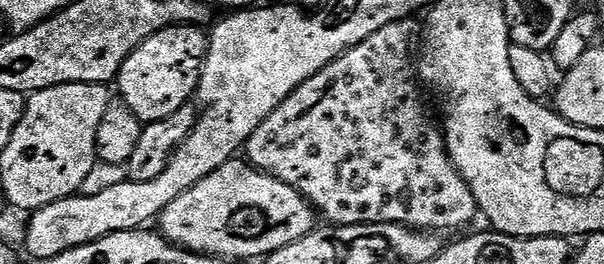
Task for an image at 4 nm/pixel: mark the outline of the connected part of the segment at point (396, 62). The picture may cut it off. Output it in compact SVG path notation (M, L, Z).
M409 18L390 22L390 26L384 26L382 30L370 34L370 38L366 38L366 42L354 46L348 52L343 52L337 60L330 62L330 66L326 66L321 72L314 74L306 82L302 82L302 86L298 86L298 90L291 92L276 107L274 114L270 114L270 118L266 118L266 122L262 122L262 126L258 126L258 130L254 130L254 134L247 142L247 163L251 164L253 168L257 168L259 172L278 178L278 182L286 182L286 186L301 192L317 213L323 219L324 216L328 219L325 221L329 225L402 224L405 228L445 234L444 232L456 232L459 228L466 227L472 219L477 219L478 209L474 202L474 194L470 190L470 186L466 186L462 174L449 158L448 145L444 143L441 125L437 121L436 124L432 121L432 116L428 113L427 106L424 105L424 96L420 93L422 84L418 79L417 65L414 63L414 52L412 56L412 39L415 36L417 39L418 36L418 24L416 28L414 21L415 19Z

